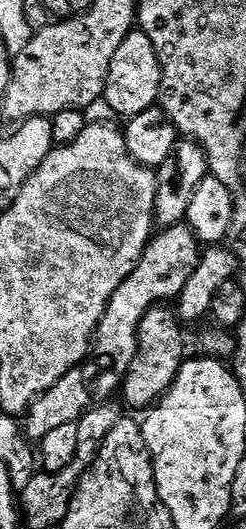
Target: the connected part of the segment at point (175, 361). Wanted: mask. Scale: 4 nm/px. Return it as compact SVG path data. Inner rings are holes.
M166 304L154 306L140 320L136 356L132 356L132 364L126 370L126 379L120 387L120 398L132 409L142 412L153 406L178 375L188 354L181 328L183 329L175 311Z

